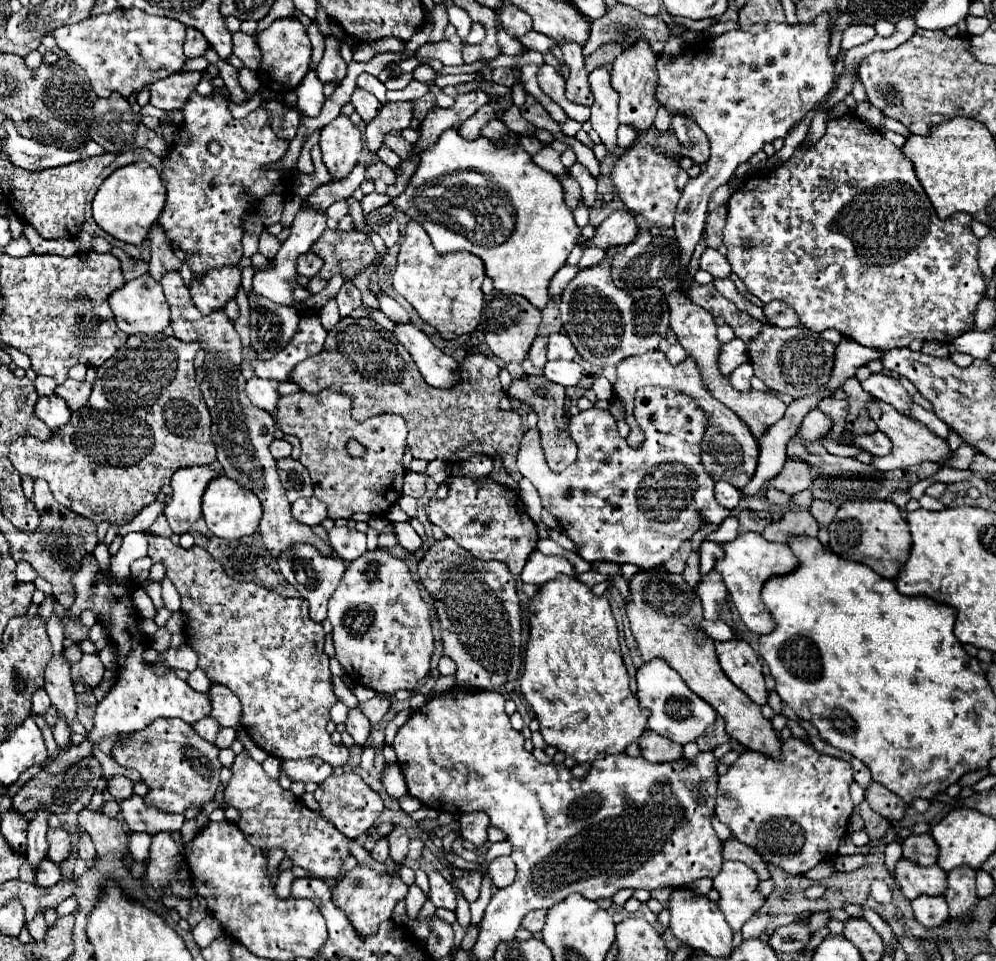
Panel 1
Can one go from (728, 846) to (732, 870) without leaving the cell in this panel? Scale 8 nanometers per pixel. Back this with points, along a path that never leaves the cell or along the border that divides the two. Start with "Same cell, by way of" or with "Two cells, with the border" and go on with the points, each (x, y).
Two cells, with the border (725, 860), (742, 861), (742, 863), (748, 865), (748, 867), (750, 867), (750, 869), (752, 869), (752, 871), (756, 873), (759, 880)

